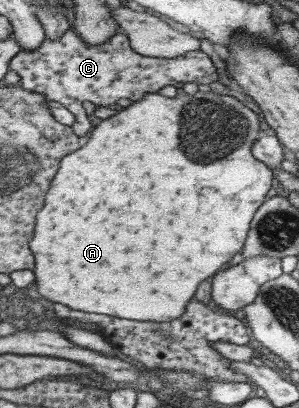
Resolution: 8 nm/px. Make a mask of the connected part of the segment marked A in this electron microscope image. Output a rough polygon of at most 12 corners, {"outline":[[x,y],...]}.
{"outline":[[152,92],[61,162],[44,299],[168,323],[242,252],[259,118]]}

